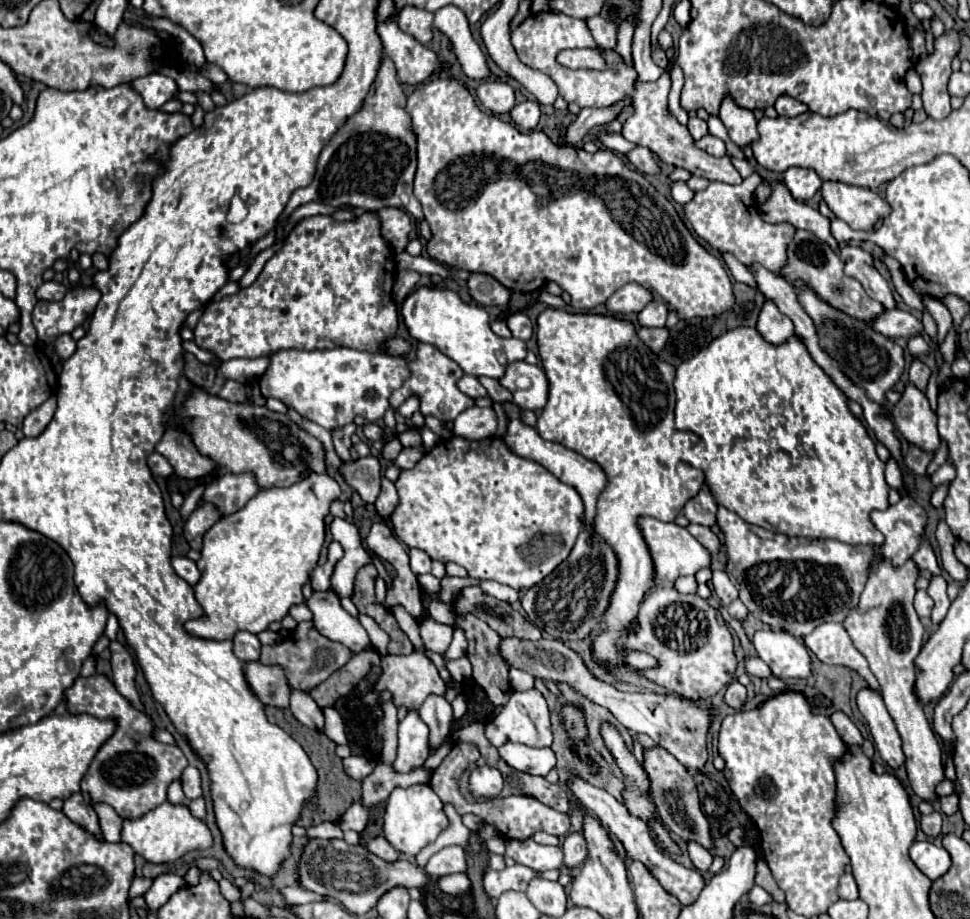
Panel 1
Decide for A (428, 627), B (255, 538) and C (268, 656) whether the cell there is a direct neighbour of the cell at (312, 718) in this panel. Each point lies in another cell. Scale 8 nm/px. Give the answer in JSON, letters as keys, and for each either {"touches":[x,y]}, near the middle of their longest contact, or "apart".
{"A":"apart","B":"apart","C":{"touches":[301,688]}}

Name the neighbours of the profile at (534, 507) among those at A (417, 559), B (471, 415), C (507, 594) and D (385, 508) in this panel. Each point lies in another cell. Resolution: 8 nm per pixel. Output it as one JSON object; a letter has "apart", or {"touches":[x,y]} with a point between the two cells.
{"A":{"touches":[421,550]},"B":{"touches":[472,439]},"C":{"touches":[503,584]},"D":{"touches":[397,500]}}

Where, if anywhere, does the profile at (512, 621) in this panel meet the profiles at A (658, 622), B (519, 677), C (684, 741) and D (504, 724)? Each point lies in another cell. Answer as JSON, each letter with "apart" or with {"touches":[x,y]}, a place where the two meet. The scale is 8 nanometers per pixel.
{"A":"apart","B":"apart","C":{"touches":[523,638]},"D":"apart"}

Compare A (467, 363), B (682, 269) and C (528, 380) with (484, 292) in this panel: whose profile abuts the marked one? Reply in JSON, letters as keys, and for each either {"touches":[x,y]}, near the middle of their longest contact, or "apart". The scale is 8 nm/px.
{"A":{"touches":[478,304]},"B":{"touches":[495,279]},"C":"apart"}

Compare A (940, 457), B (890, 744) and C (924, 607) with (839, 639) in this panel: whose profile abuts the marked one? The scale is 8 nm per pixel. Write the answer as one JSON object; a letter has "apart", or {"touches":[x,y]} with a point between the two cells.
{"A":"apart","B":{"touches":[875,688]},"C":"apart"}

